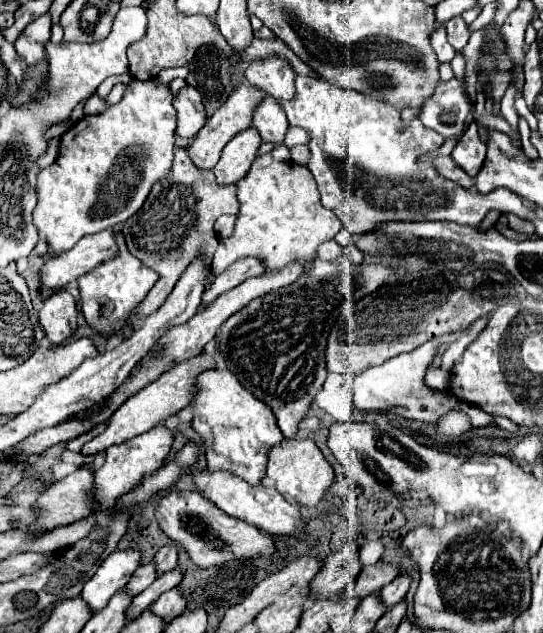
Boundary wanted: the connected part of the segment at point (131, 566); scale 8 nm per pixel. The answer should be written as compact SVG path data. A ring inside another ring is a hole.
M139 548L117 550L103 560L103 564L97 568L93 578L85 584L81 592L83 600L89 604L93 612L107 606L111 596L129 582L131 574L139 566L139 560L141 560Z

